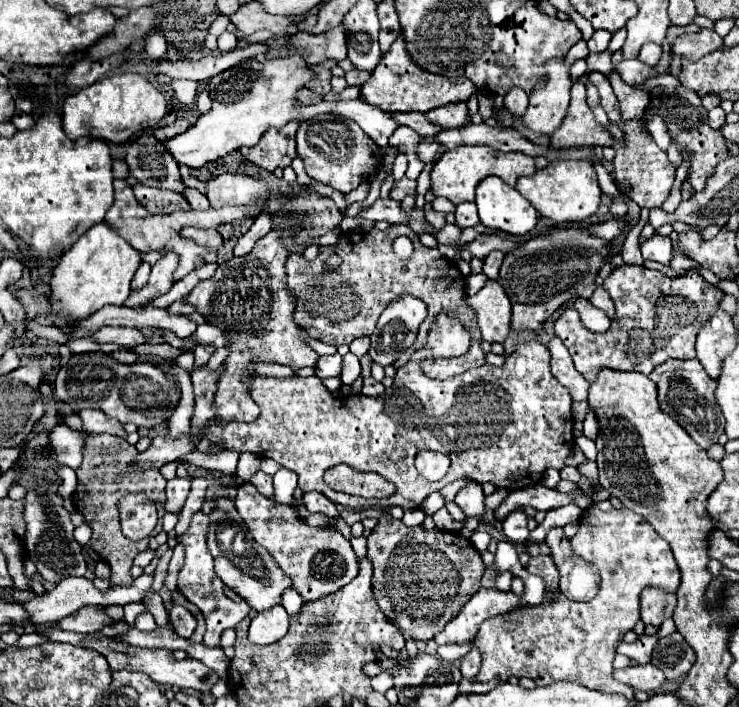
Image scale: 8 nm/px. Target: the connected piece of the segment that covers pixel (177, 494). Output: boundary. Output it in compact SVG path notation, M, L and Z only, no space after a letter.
M175 477L167 483L167 503L165 503L165 509L169 513L177 513L181 511L187 495L189 495L189 489L191 489L191 477Z

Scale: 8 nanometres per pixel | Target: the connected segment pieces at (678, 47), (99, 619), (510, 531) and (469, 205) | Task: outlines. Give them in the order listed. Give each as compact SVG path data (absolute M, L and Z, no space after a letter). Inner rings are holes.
M701 29L697 33L681 35L673 45L673 55L699 59L719 47L723 47L723 37L719 37L713 29Z
M83 607L75 613L71 613L69 617L59 619L55 625L61 631L73 631L73 633L95 633L99 631L103 625L113 625L113 621L105 615L103 607L99 607L99 611L91 611L91 607Z
M523 511L511 513L503 523L503 533L514 544L525 543L530 534L527 526L527 515Z
M467 201L467 203L459 203L455 207L455 223L459 227L475 227L479 223L479 217L477 217L477 207L473 201Z

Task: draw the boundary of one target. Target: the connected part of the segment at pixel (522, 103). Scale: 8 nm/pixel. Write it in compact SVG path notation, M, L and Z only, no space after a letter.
M513 87L507 95L505 95L505 107L515 113L515 115L523 115L529 103L529 95L525 91L519 91L519 87Z

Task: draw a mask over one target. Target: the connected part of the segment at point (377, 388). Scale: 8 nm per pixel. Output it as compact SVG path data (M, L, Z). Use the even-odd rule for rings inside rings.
M367 377L367 379L363 381L363 395L379 395L379 393L383 393L383 391L385 391L383 383L375 381L373 377Z

